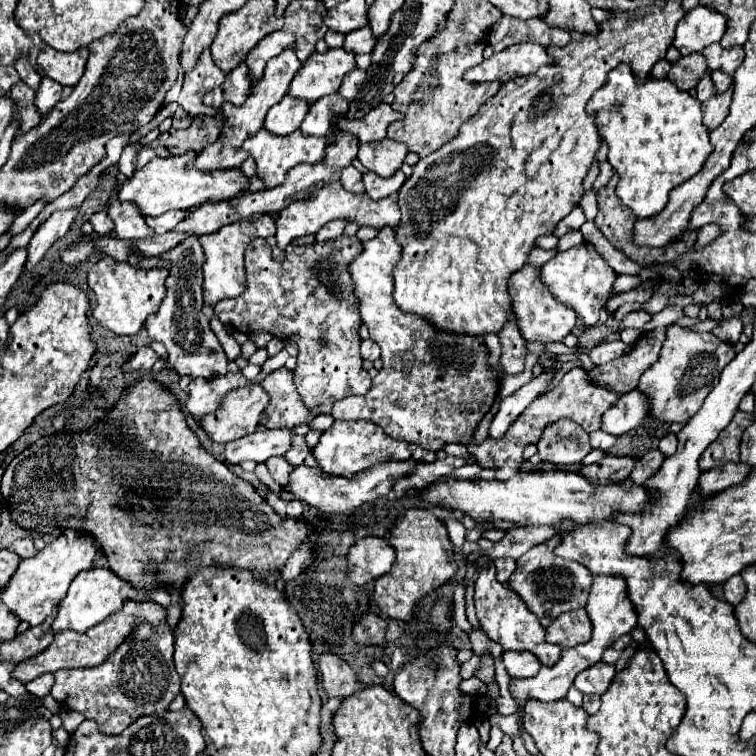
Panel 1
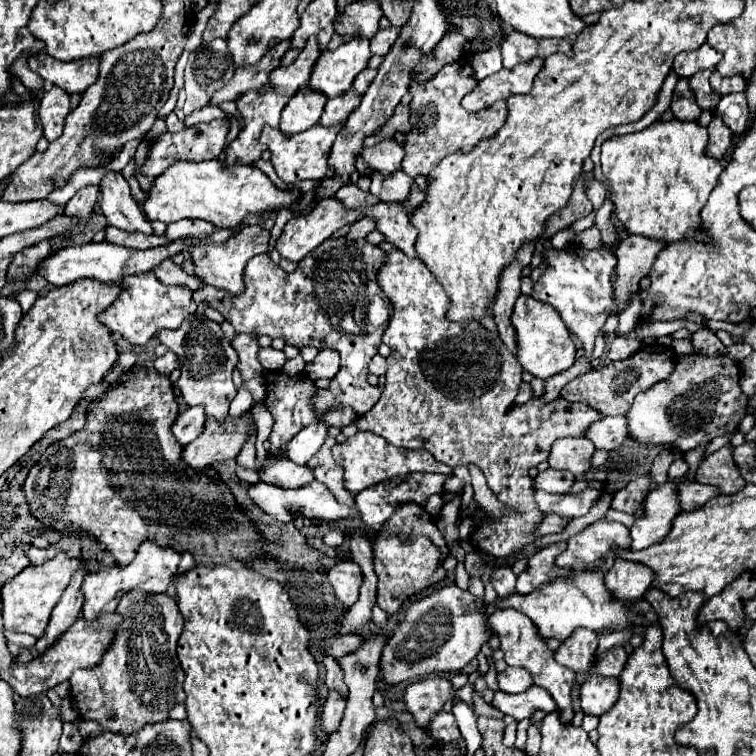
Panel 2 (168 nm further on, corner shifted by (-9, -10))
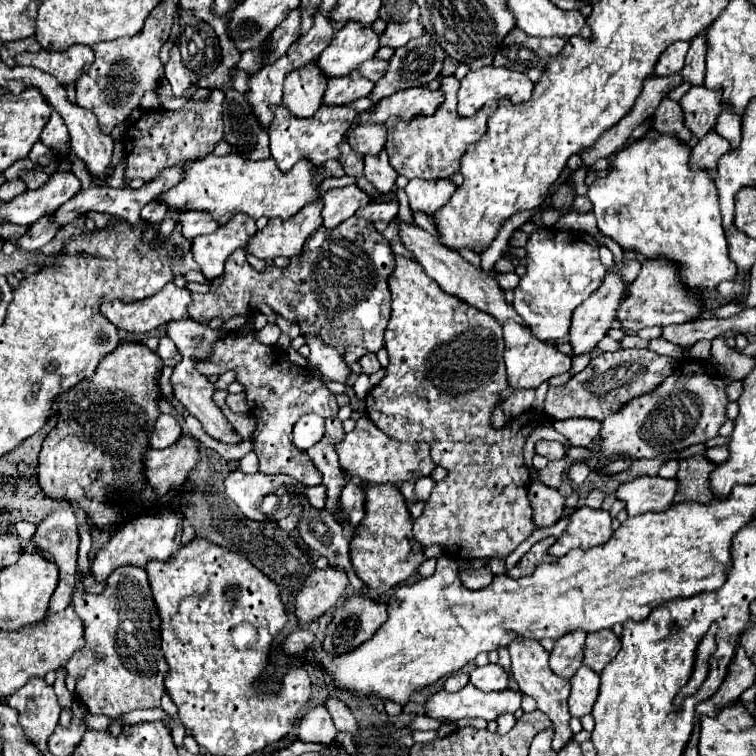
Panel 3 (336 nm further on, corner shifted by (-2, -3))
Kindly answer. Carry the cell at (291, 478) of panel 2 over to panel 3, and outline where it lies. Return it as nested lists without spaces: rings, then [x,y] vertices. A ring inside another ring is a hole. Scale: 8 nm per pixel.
[[[222,334],[222,340],[214,346],[214,356],[198,364],[198,370],[206,376],[224,374],[226,370],[236,372],[236,380],[246,386],[246,398],[252,416],[256,418],[256,428],[260,428],[254,436],[254,452],[260,460],[258,472],[262,474],[288,474],[306,486],[316,486],[322,482],[320,472],[310,464],[306,452],[294,448],[290,436],[296,420],[311,412],[318,412],[323,418],[338,414],[336,396],[324,386],[324,382],[306,368],[292,364],[286,352],[280,348],[266,348],[256,340],[256,334]]]

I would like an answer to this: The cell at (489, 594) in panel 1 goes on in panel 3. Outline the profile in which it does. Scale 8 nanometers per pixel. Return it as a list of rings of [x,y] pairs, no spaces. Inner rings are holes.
[[[516,636],[516,640],[512,644],[508,644],[508,652],[510,652],[510,660],[512,660],[512,674],[514,680],[518,682],[520,690],[528,696],[532,696],[538,704],[538,710],[542,710],[554,724],[554,740],[552,740],[552,748],[560,750],[570,738],[572,738],[572,730],[568,726],[570,722],[570,712],[568,712],[568,696],[570,696],[570,682],[558,674],[554,674],[548,666],[548,652],[540,646],[538,640],[524,640],[520,636]]]

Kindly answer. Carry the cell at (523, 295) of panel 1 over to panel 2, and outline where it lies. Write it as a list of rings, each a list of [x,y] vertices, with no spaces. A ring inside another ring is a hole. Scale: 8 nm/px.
[[[521,295],[515,303],[513,315],[511,315],[511,325],[517,335],[517,361],[521,363],[523,371],[531,373],[533,377],[549,379],[565,369],[569,369],[575,363],[575,345],[571,341],[571,335],[567,327],[563,325],[561,317],[553,307],[547,307],[545,303],[539,303],[531,297]]]

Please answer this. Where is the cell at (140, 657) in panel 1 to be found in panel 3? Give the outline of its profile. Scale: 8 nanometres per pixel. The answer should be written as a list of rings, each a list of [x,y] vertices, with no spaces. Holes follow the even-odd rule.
[[[124,566],[112,572],[102,594],[84,594],[76,582],[72,604],[86,626],[86,646],[70,658],[66,672],[76,680],[76,696],[90,714],[120,716],[136,708],[158,708],[166,692],[164,678],[168,664],[160,646],[160,626],[152,588],[144,568]]]

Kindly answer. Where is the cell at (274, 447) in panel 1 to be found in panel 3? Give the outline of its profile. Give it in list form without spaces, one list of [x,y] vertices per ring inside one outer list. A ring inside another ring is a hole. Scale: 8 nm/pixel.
[[[306,414],[294,424],[294,446],[306,450],[314,446],[324,434],[324,418],[316,414]]]

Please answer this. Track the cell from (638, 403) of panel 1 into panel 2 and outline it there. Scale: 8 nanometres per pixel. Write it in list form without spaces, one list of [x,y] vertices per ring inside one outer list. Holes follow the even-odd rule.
[[[601,417],[593,425],[589,425],[585,437],[595,445],[595,449],[611,451],[617,449],[625,439],[629,439],[625,425],[625,417]]]

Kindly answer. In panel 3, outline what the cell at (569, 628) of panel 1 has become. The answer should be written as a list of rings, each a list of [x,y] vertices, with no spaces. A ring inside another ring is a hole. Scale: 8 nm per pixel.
[[[570,632],[556,640],[554,650],[550,652],[550,668],[564,678],[572,678],[584,660],[584,640],[586,632]]]

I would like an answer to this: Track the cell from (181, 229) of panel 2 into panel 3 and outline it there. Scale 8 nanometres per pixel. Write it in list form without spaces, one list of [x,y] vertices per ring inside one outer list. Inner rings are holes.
[[[180,212],[176,216],[176,222],[182,226],[184,238],[212,234],[218,228],[218,224],[210,216],[206,216],[204,212]]]

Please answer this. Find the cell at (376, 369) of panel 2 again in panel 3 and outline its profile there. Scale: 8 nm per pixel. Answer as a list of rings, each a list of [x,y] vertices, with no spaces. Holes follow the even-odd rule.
[[[376,354],[362,356],[360,364],[362,364],[362,372],[366,372],[366,374],[374,374],[374,372],[378,372],[382,368],[380,362],[378,362],[378,358],[376,358]]]

